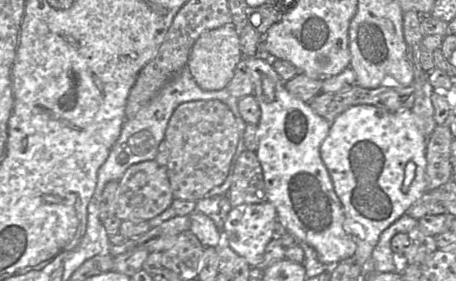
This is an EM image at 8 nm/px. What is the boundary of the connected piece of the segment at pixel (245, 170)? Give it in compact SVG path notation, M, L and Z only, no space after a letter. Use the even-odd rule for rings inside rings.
M245 149L239 156L227 196L232 208L268 201L262 167L255 152Z

